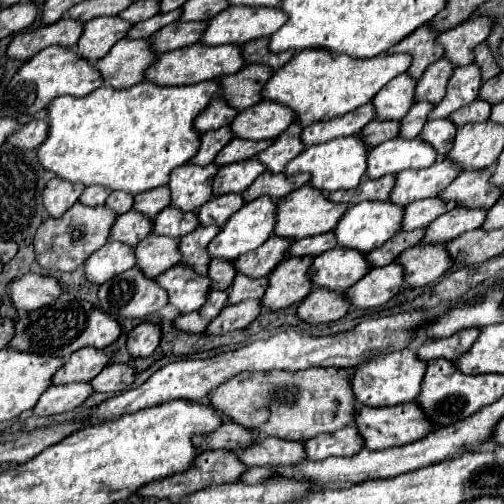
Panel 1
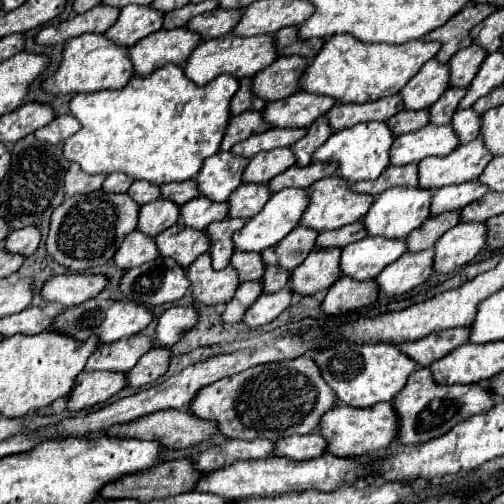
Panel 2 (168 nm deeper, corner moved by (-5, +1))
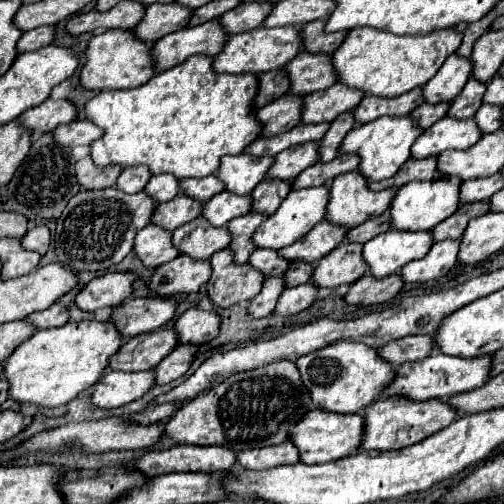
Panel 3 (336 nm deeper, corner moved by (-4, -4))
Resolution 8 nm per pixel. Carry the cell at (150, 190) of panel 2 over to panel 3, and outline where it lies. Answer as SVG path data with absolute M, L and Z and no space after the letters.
M161 174L161 176L153 176L149 180L149 184L145 186L145 192L155 200L155 202L167 202L173 200L179 194L179 180L175 176L169 174Z

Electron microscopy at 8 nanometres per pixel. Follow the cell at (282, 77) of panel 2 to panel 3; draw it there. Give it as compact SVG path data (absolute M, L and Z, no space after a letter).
M301 52L287 64L287 68L291 72L289 76L293 76L293 88L289 90L289 94L305 96L317 90L325 90L337 82L331 56L323 52Z

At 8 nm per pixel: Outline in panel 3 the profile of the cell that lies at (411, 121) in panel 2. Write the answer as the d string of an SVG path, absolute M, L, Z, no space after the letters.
M441 102L441 104L421 104L417 110L411 112L411 116L419 122L421 128L431 128L437 120L447 116L449 110L449 102Z

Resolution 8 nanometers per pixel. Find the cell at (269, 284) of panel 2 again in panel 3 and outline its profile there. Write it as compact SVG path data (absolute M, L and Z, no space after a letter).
M291 262L289 272L285 272L285 284L287 286L299 286L311 280L313 274L313 264L307 262Z

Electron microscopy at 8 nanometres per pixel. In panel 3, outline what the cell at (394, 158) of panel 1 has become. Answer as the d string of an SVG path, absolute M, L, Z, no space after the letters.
M443 118L417 138L417 142L411 148L411 156L427 158L439 156L445 150L465 150L473 146L481 136L483 132L479 130L473 118L469 120Z

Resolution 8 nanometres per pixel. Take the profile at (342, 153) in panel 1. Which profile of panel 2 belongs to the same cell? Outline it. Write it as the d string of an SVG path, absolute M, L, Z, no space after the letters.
M358 123L354 127L336 131L328 137L328 141L316 149L312 155L314 163L336 163L338 165L338 177L346 179L348 183L364 181L364 179L378 179L378 175L388 167L388 149L394 141L394 135L390 135L390 129L386 123Z

